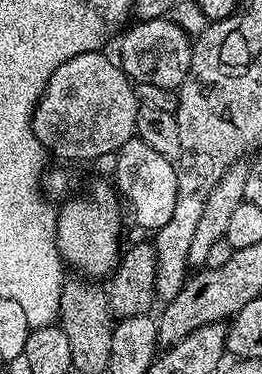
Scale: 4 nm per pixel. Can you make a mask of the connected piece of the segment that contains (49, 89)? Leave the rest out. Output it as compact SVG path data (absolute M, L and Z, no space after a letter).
M92 51L91 53L79 53L79 57L71 57L71 61L63 61L63 65L59 65L59 69L55 69L55 73L51 77L51 81L45 86L45 94L41 96L37 103L36 109L33 111L33 132L35 137L39 137L39 141L45 146L48 152L58 155L61 159L97 159L100 155L112 156L114 153L121 150L121 146L128 139L134 138L137 134L137 109L139 100L133 92L134 84L131 82L128 75L121 70L116 62L113 63L101 51Z

